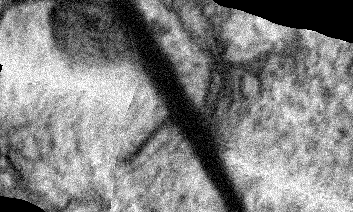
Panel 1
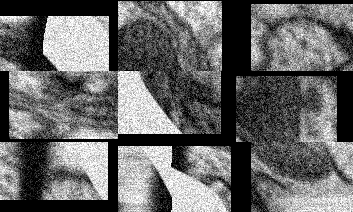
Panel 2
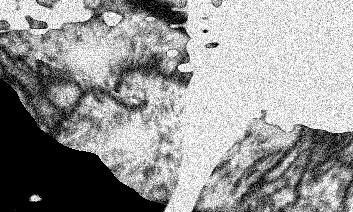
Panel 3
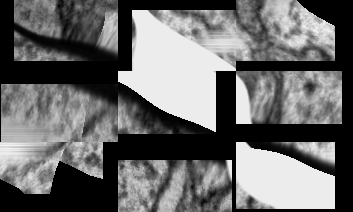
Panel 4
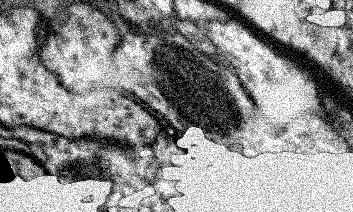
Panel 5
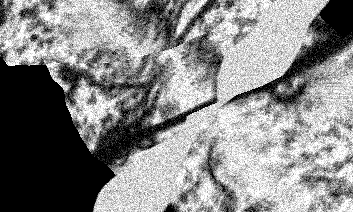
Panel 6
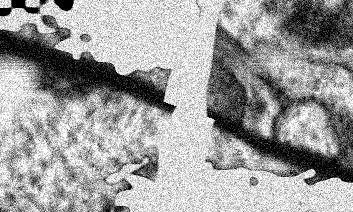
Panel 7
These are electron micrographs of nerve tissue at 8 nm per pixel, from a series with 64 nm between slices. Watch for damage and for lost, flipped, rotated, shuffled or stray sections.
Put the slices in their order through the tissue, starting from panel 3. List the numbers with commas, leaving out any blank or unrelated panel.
3, 6, 1, 4, 5, 7, 2

